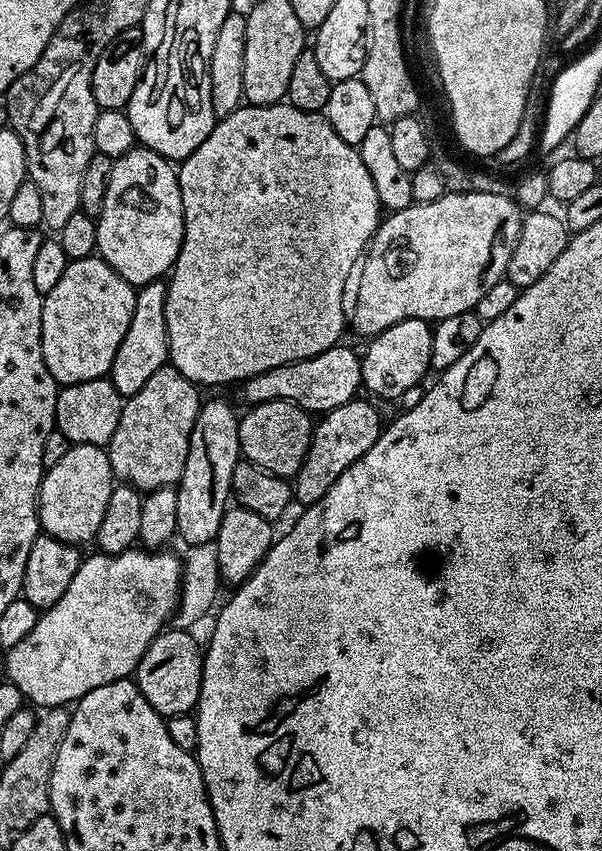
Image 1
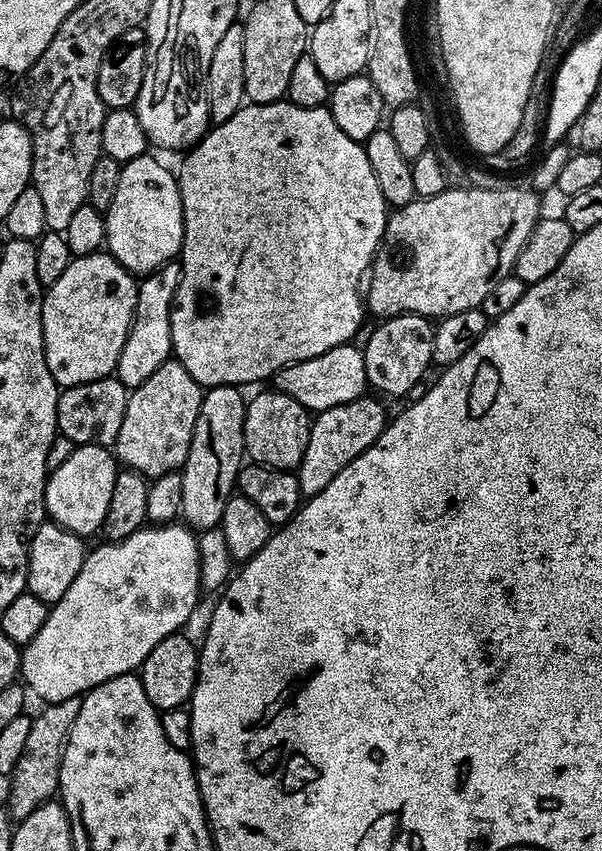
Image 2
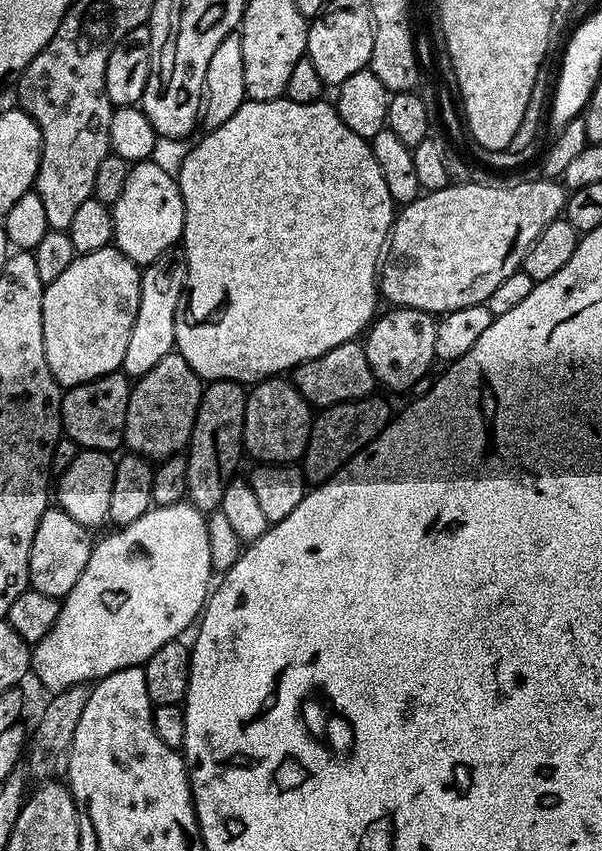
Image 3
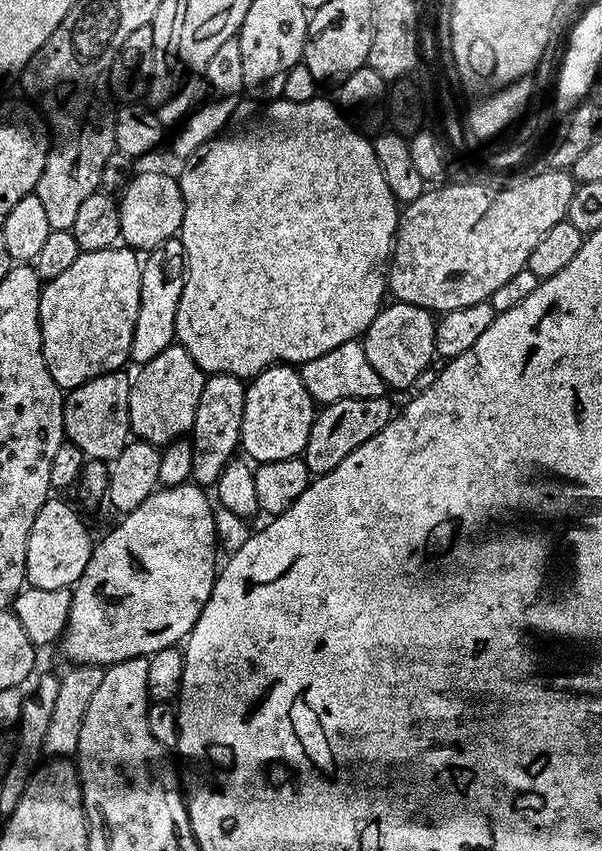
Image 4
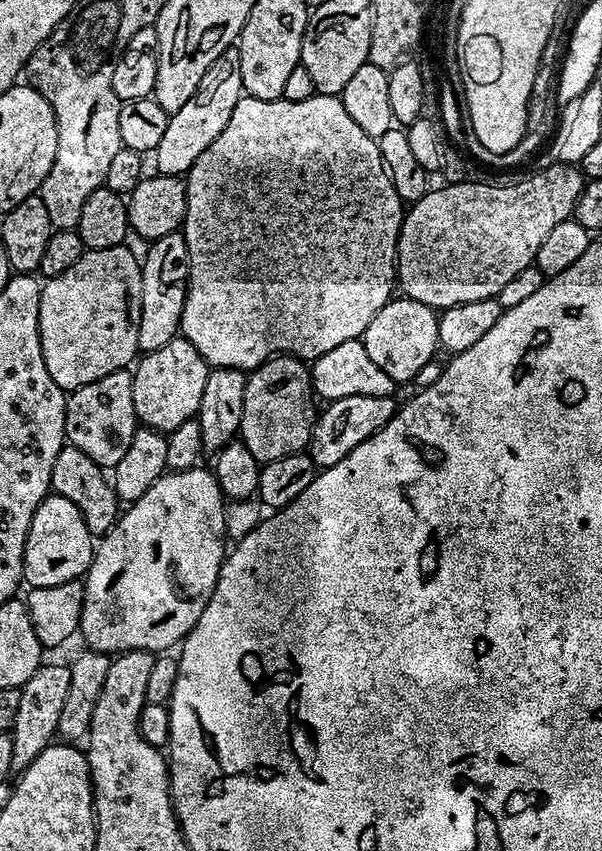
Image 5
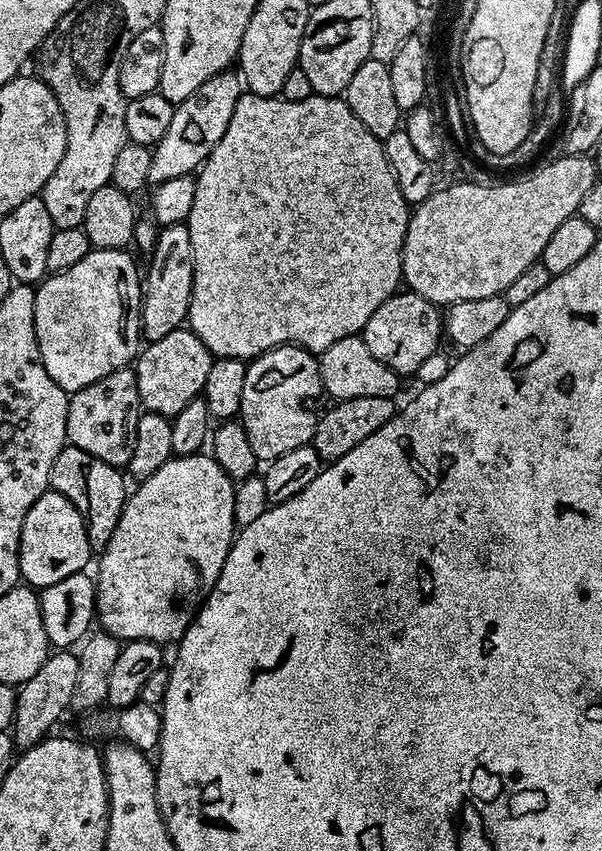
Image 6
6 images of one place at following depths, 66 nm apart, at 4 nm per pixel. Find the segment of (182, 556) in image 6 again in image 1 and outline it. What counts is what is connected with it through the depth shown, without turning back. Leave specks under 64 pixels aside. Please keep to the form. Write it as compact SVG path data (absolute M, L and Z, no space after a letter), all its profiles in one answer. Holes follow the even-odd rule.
M168 550L136 551L116 555L85 555L66 594L62 594L52 608L40 612L34 630L30 630L18 646L7 649L5 656L8 657L4 660L7 679L18 686L29 705L40 710L68 706L90 694L90 690L98 690L98 686L131 677L153 638L165 630L180 603L181 557L171 556Z

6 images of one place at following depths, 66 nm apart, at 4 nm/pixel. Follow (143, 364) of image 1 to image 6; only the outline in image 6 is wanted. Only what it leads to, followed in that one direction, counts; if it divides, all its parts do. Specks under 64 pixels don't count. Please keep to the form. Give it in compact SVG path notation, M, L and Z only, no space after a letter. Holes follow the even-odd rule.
M187 223L161 227L148 259L148 272L146 268L142 276L140 326L143 339L151 342L166 338L170 330L181 327L188 319L194 286L194 246L190 246Z

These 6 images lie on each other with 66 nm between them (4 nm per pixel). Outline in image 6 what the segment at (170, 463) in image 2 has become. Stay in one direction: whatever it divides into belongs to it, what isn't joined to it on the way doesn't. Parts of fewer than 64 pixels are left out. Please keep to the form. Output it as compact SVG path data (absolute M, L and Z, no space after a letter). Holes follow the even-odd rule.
M187 326L170 330L166 338L151 341L134 361L136 389L143 411L169 418L179 414L182 406L203 393L213 359L212 351L204 345L202 338L198 338Z

